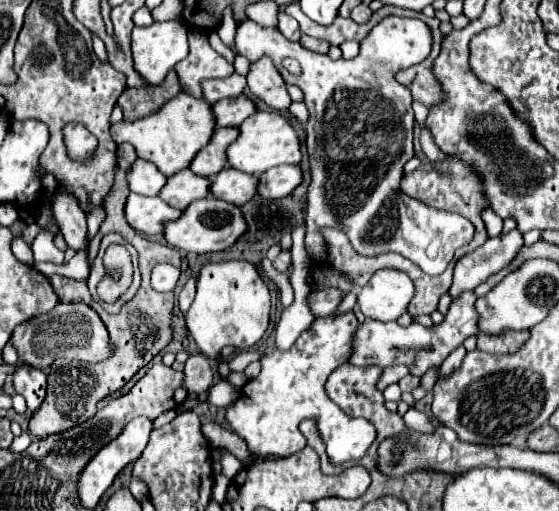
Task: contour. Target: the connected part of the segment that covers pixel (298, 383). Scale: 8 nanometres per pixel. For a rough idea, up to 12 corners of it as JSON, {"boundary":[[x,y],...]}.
{"boundary":[[353,310],[317,318],[227,408],[261,456],[303,450],[315,422],[331,464],[375,440],[323,390],[349,360]]}

